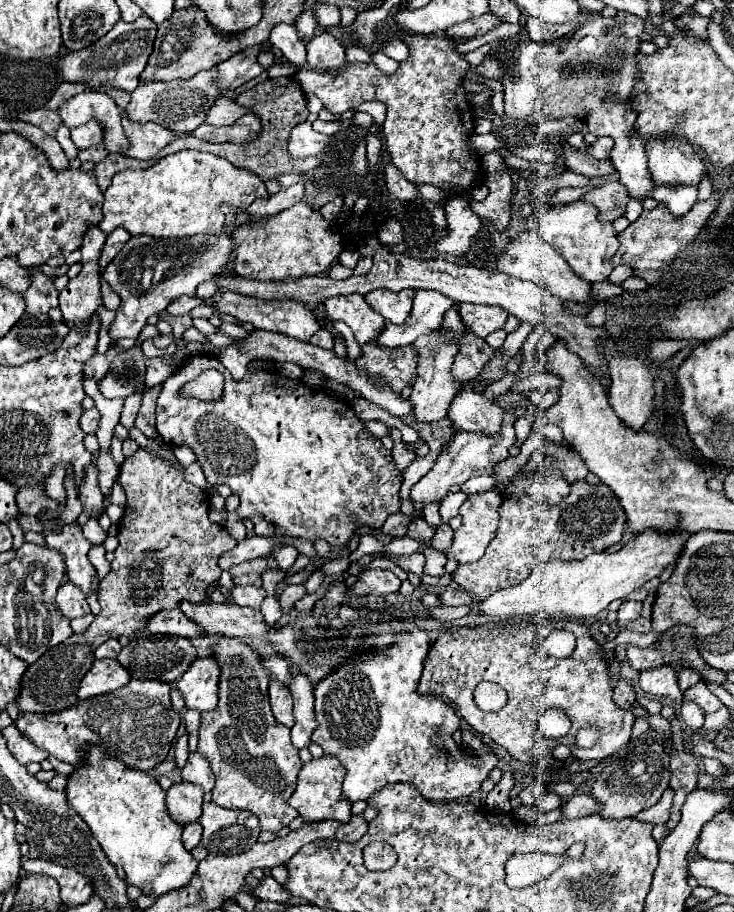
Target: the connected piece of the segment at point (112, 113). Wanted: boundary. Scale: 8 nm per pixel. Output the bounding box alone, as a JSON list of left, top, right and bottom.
[58,90,126,152]

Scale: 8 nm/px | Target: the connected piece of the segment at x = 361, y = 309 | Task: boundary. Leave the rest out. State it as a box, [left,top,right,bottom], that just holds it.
[324,294,386,344]

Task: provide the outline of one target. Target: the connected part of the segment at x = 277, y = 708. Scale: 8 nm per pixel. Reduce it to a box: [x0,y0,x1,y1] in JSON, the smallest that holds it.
[268,684,294,728]

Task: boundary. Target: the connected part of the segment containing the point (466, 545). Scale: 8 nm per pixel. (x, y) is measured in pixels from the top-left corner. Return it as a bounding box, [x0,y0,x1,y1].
[444,490,502,564]

